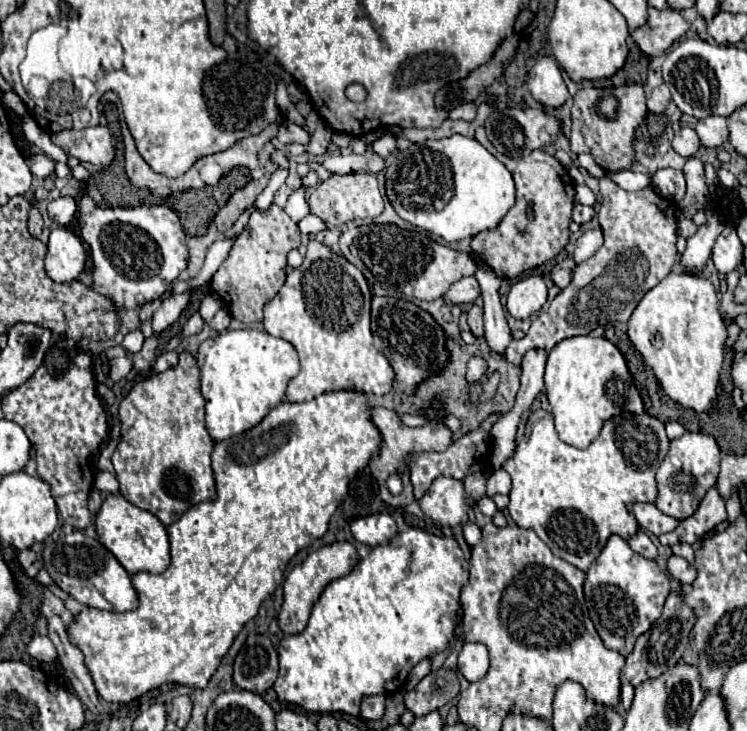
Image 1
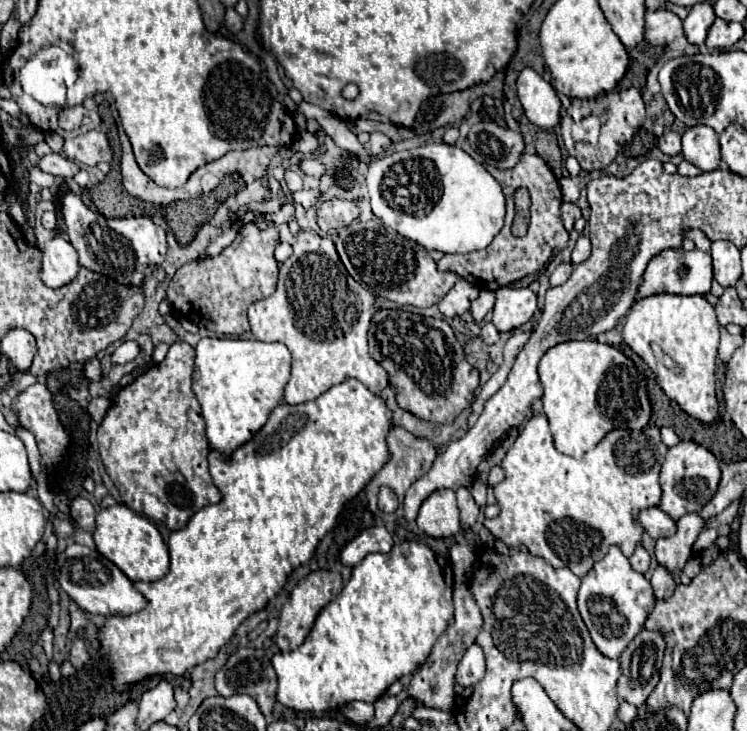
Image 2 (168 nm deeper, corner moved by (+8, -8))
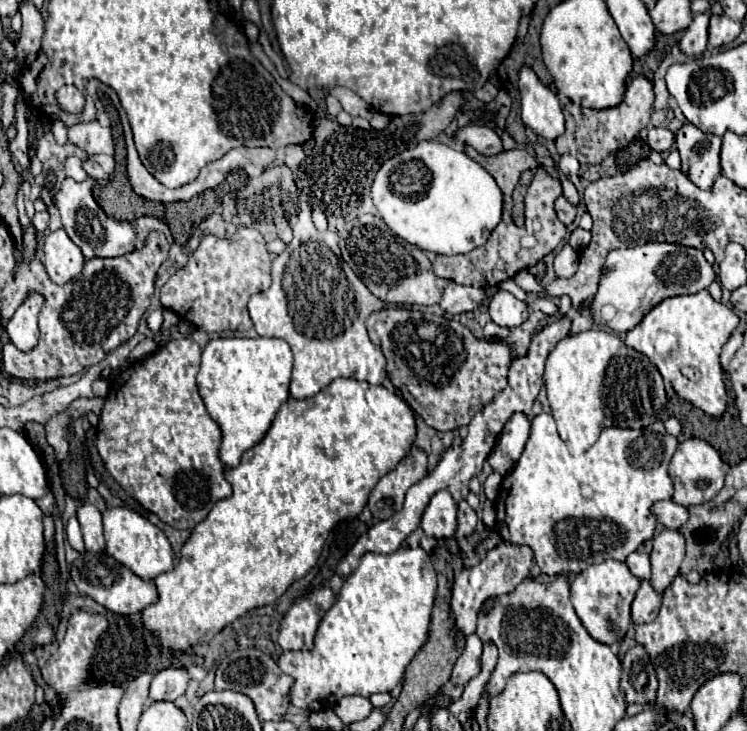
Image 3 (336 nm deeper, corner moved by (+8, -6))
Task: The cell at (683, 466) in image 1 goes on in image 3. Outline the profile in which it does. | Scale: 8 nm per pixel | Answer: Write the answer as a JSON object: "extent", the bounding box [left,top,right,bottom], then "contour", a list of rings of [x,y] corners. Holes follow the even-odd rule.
{"extent":[668,439,726,505],"contour":[[[686,439],[678,445],[672,461],[670,461],[670,467],[668,467],[668,473],[674,481],[674,501],[678,501],[680,505],[700,505],[700,503],[706,503],[710,499],[716,497],[716,493],[722,489],[724,485],[724,477],[726,477],[726,465],[722,461],[722,457],[718,455],[718,451],[702,441],[702,439]]]}

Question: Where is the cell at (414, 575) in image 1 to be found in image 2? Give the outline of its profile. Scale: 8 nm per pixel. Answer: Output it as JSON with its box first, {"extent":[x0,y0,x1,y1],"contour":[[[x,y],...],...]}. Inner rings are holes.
{"extent":[272,541,452,713],"contour":[[[404,541],[394,545],[390,553],[370,553],[354,565],[352,577],[340,595],[318,613],[304,643],[294,651],[280,651],[272,657],[272,667],[278,675],[276,701],[294,711],[312,713],[334,711],[356,699],[374,703],[394,681],[414,673],[426,663],[434,643],[446,633],[452,621],[452,585],[446,581],[438,557],[428,545]]]}

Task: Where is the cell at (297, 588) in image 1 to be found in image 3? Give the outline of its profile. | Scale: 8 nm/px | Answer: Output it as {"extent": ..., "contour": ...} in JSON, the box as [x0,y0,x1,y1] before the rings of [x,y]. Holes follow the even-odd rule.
{"extent":[280,586,334,649],"contour":[[[326,586],[318,587],[314,595],[304,597],[302,601],[294,603],[288,613],[284,615],[280,627],[280,647],[282,649],[312,649],[314,635],[318,629],[320,619],[324,613],[334,605],[334,593]]]}

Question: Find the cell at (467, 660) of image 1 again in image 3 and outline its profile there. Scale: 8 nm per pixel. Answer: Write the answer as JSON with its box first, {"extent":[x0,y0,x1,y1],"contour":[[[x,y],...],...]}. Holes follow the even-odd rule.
{"extent":[450,633,482,685],"contour":[[[472,633],[466,639],[466,647],[458,657],[450,681],[456,685],[466,685],[472,677],[480,673],[480,657],[482,657],[482,641]]]}

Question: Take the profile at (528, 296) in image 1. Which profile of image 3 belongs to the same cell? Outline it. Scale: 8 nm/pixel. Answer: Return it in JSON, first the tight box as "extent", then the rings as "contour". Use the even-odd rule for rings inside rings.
{"extent":[490,291,528,329],"contour":[[[498,291],[490,301],[490,317],[496,325],[512,329],[528,319],[528,305],[508,291]]]}

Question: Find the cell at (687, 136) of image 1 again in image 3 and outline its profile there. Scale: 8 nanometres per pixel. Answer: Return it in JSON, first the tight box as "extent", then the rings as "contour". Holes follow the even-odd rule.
{"extent":[646,127,674,153],"contour":[[[650,127],[646,143],[650,145],[650,149],[654,149],[658,153],[668,153],[674,143],[674,133],[666,127]]]}

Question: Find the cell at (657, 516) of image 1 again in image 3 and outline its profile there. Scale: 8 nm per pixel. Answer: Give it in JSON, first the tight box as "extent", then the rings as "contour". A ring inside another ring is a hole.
{"extent":[652,501,688,529],"contour":[[[658,501],[652,507],[652,513],[668,529],[680,529],[688,521],[688,509],[674,501]]]}

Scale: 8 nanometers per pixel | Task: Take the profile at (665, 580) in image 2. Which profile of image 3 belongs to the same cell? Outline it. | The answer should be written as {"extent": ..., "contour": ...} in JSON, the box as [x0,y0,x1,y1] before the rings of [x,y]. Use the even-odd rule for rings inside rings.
{"extent":[632,581,662,623],"contour":[[[642,581],[640,589],[636,591],[636,597],[632,601],[632,623],[650,623],[658,615],[658,609],[662,605],[662,597],[654,593],[650,581]]]}

